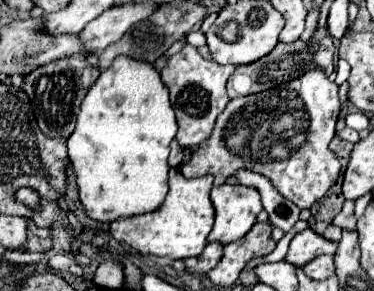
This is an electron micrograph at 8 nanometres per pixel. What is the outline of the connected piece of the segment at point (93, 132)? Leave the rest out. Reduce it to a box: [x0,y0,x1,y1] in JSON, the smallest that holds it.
[66,55,176,223]

